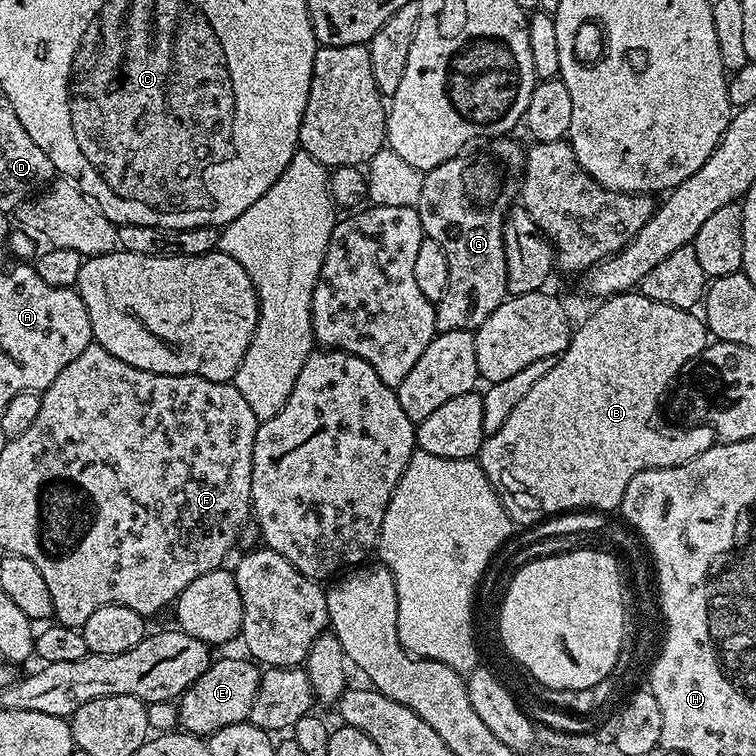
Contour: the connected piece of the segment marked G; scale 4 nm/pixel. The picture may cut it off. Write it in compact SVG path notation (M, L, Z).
M424 192L419 194L416 209L419 220L422 222L425 237L442 246L449 267L449 285L446 286L442 298L436 302L435 328L437 333L456 329L475 331L497 309L508 294L503 221L497 220L494 216L489 220L478 218L473 221L463 219L453 221L440 206L424 204Z

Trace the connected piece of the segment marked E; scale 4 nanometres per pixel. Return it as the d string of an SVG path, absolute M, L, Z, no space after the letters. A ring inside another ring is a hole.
M228 656L225 660L213 659L206 671L179 697L180 724L183 731L193 736L207 738L222 726L242 724L248 720L250 710L254 706L254 698L258 694L261 669L251 659L235 660Z

